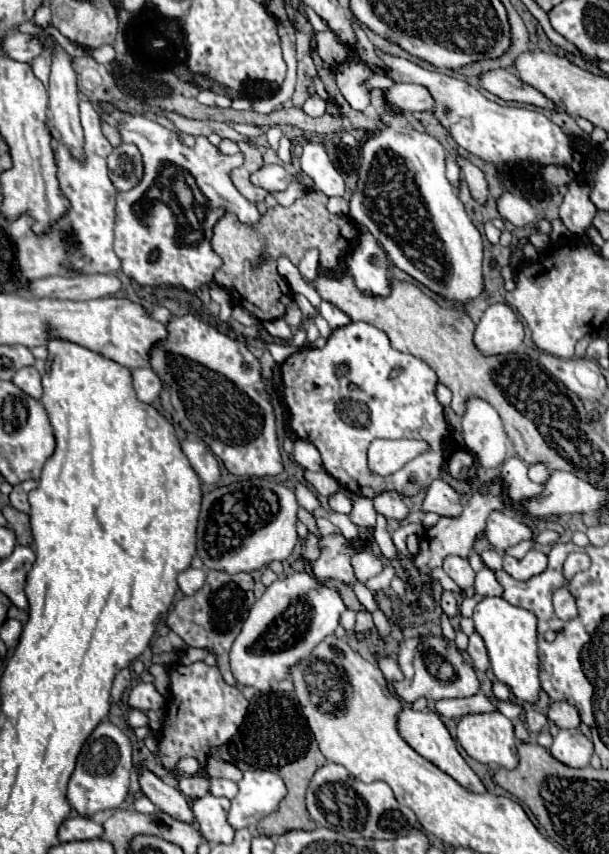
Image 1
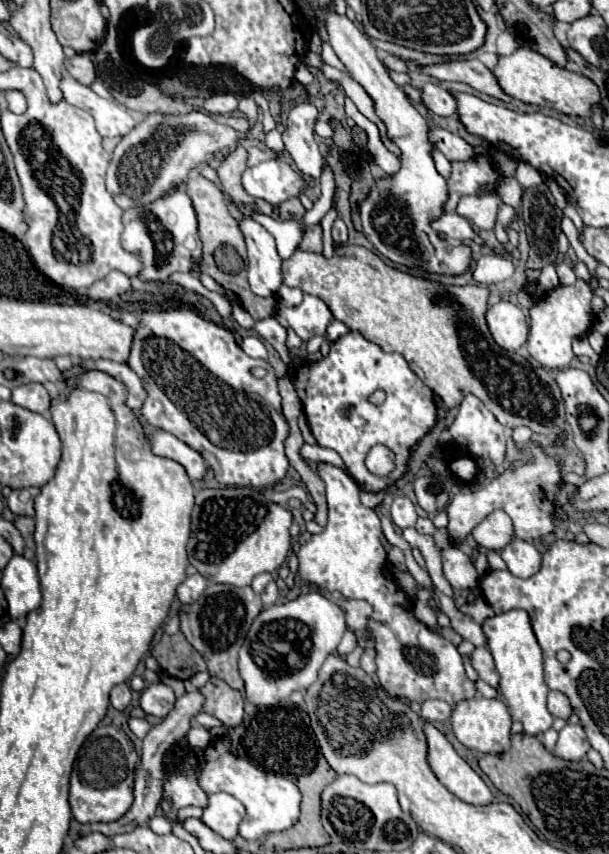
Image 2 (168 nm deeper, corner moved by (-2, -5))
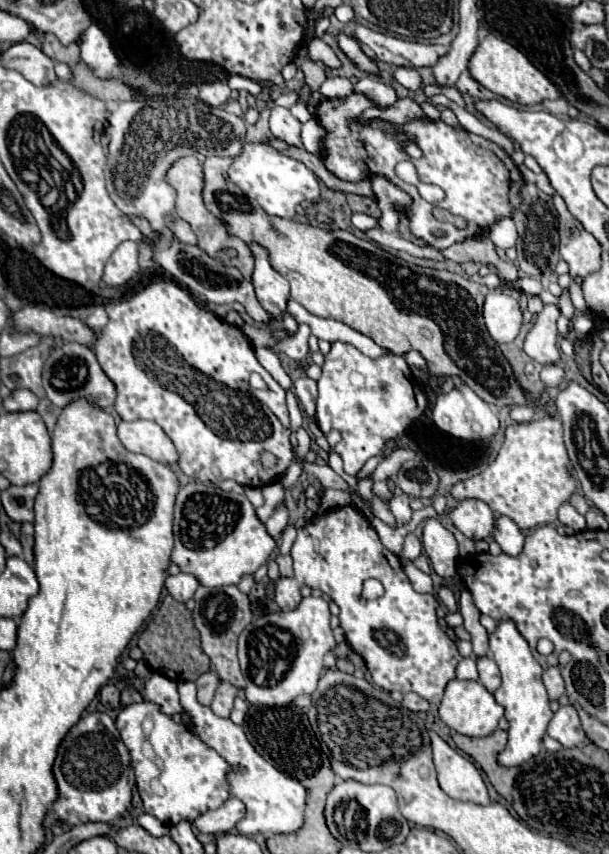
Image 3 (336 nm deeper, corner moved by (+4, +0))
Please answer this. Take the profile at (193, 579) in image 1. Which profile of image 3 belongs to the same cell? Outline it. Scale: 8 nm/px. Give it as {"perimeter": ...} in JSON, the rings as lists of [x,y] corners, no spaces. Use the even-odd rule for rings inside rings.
{"perimeter":[[[178,573],[178,575],[170,575],[166,579],[166,589],[176,601],[192,599],[198,585],[200,585],[198,579],[194,575],[190,575],[190,573]]]}

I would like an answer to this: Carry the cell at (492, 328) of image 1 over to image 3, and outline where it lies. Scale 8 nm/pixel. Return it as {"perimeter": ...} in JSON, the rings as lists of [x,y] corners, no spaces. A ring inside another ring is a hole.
{"perimeter":[[[488,293],[484,301],[484,321],[496,343],[512,343],[522,327],[522,311],[518,301],[506,293]]]}

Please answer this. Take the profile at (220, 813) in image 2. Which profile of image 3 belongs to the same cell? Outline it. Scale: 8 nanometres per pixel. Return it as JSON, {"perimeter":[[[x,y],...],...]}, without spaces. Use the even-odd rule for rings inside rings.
{"perimeter":[[[230,797],[222,807],[214,809],[214,811],[206,811],[200,817],[196,817],[194,825],[202,833],[222,835],[222,833],[232,831],[234,825],[244,817],[244,813],[246,813],[246,807],[242,805],[242,801]]]}

